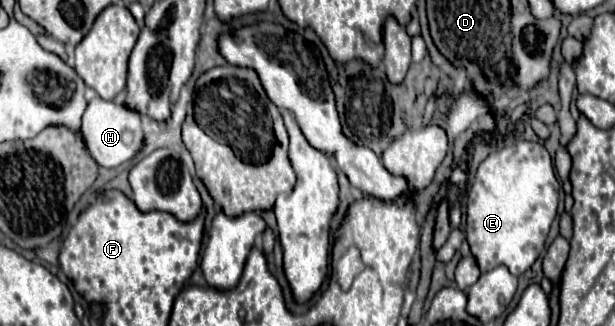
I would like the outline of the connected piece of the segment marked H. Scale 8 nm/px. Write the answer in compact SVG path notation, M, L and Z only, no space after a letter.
M94 98L84 116L82 116L82 138L90 152L90 156L104 168L116 168L128 160L140 150L142 146L142 126L140 126L140 114L128 112L124 104L112 104L102 98Z

